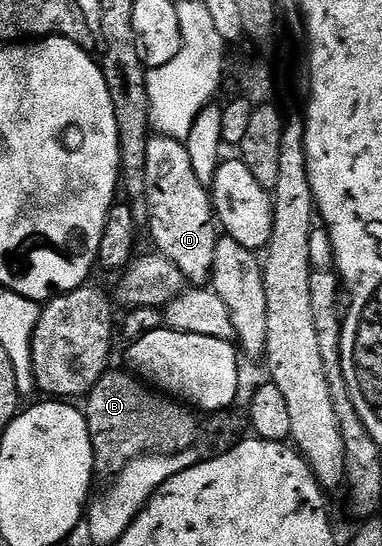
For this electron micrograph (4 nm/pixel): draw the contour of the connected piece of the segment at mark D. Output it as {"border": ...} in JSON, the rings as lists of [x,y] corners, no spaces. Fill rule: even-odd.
{"border":[[[149,137],[146,148],[146,207],[152,242],[182,272],[185,283],[200,288],[211,279],[218,223],[209,187],[203,186],[190,164],[190,152],[179,138]]]}

